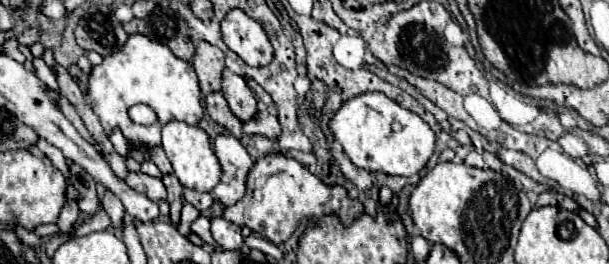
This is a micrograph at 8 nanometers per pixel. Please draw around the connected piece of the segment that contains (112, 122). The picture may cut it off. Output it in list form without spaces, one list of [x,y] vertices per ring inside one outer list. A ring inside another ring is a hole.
[[[129,36],[127,44],[111,56],[105,56],[101,64],[91,68],[87,90],[83,92],[87,104],[97,114],[105,134],[115,128],[123,132],[131,146],[161,146],[161,128],[167,122],[199,122],[203,118],[201,90],[197,88],[197,76],[191,62],[177,58],[165,44],[159,44],[147,36]],[[135,104],[147,104],[157,112],[157,124],[135,124],[127,110]]]

